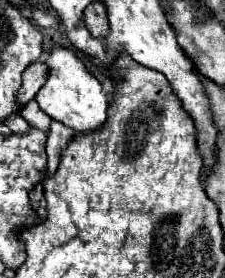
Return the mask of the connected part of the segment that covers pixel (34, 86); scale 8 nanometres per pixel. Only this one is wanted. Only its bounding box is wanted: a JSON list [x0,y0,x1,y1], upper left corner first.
[18,63,48,103]

